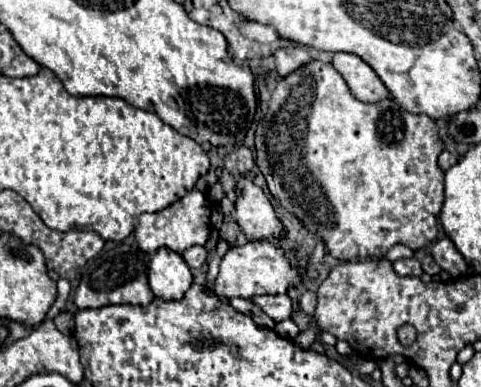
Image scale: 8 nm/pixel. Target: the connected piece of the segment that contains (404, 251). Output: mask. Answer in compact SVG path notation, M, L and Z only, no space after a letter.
M396 244L387 252L386 258L389 261L394 262L398 259L411 258L414 256L414 253L415 252L409 247L402 244Z

